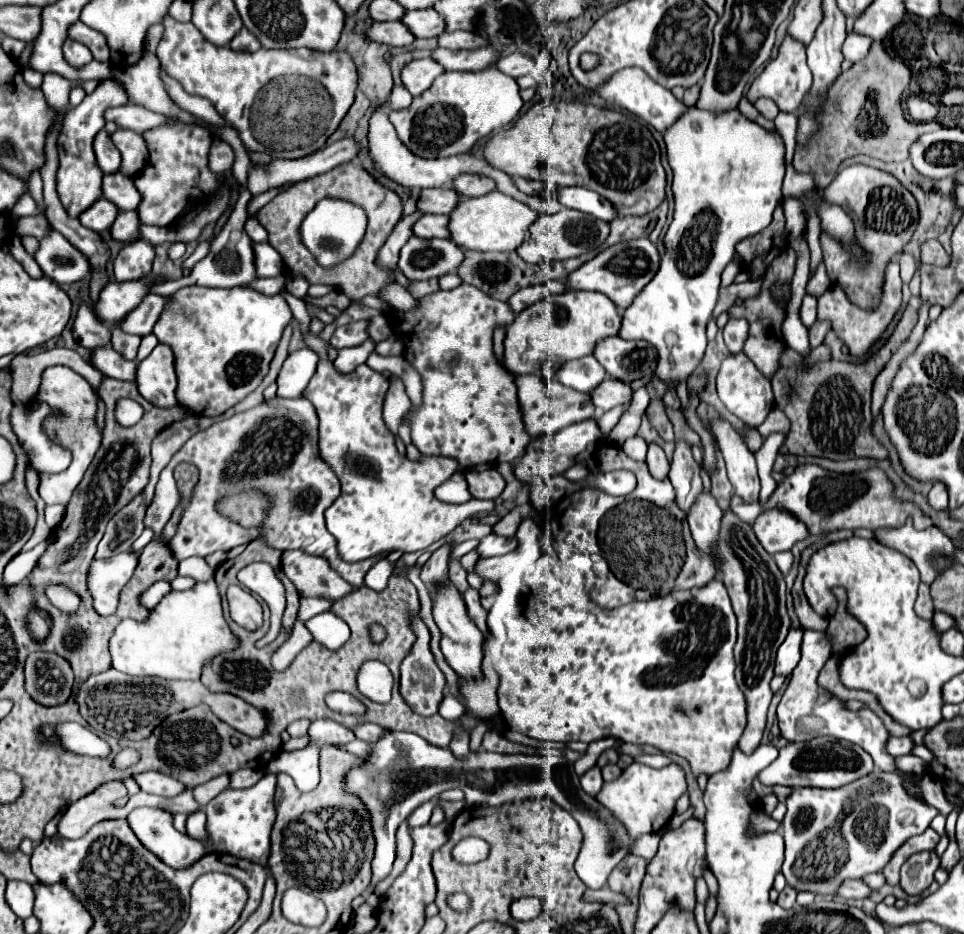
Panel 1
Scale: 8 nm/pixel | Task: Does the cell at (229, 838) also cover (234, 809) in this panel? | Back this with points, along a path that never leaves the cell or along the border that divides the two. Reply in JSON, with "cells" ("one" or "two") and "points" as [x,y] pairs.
{"cells":"one","points":[[231,824]]}

